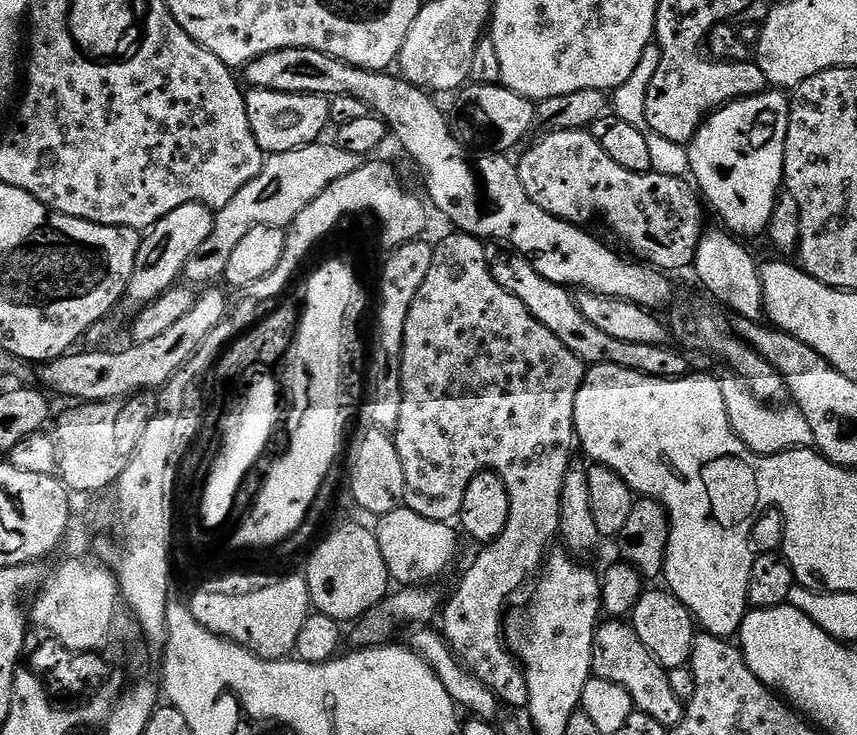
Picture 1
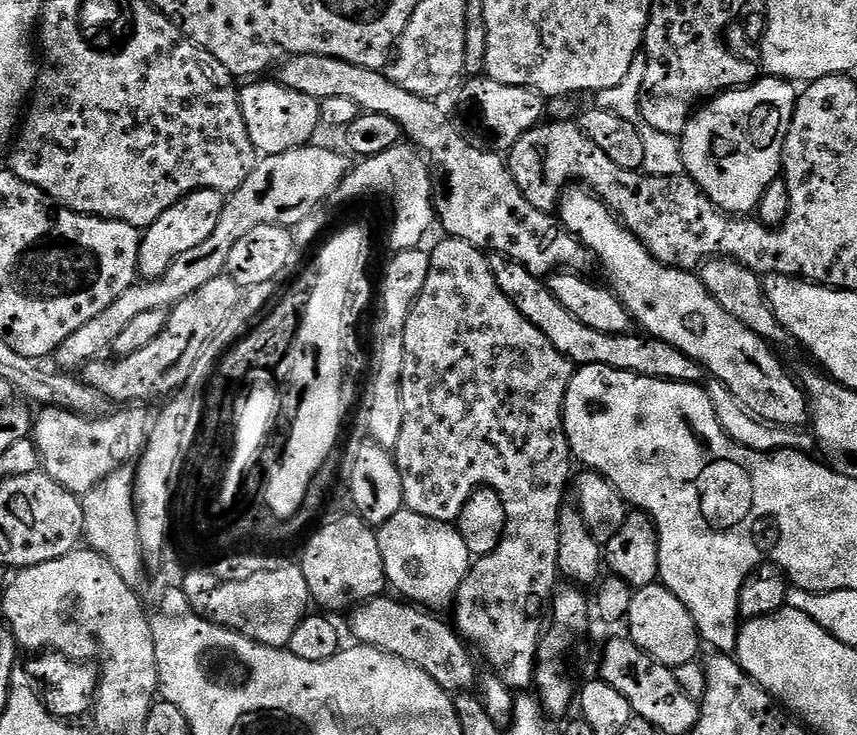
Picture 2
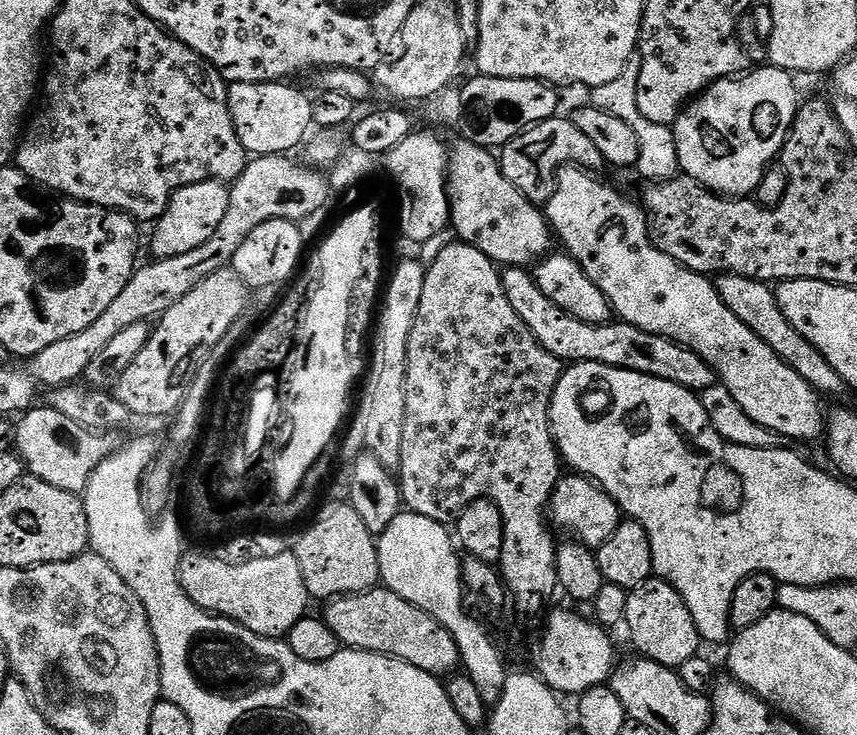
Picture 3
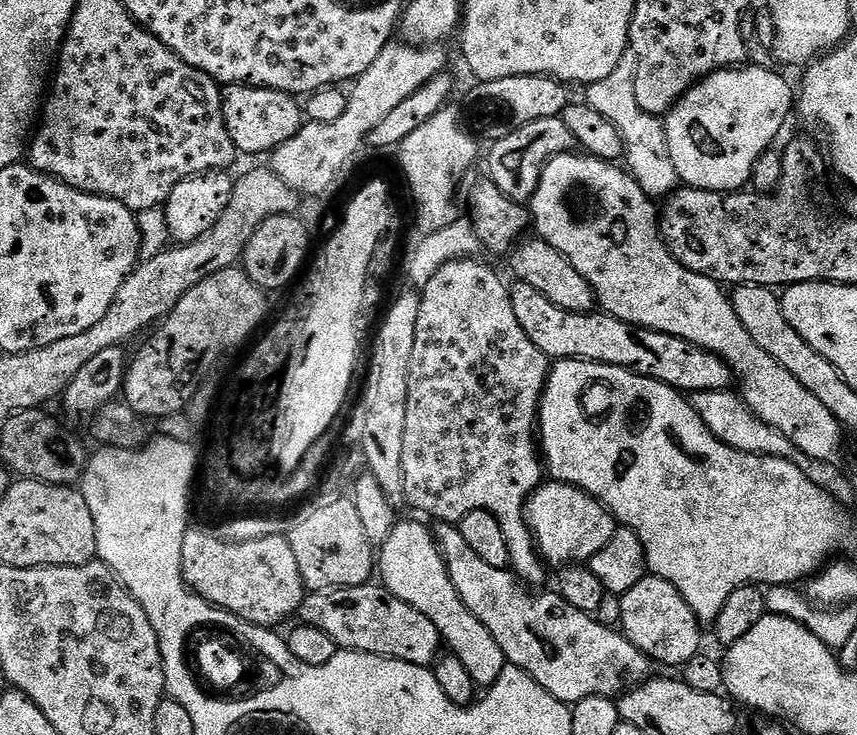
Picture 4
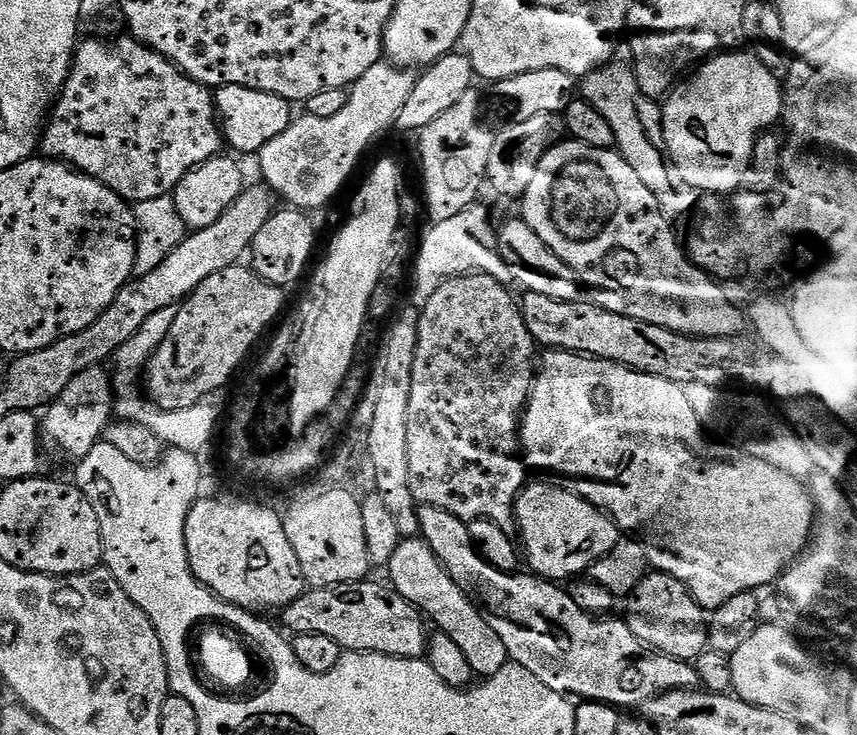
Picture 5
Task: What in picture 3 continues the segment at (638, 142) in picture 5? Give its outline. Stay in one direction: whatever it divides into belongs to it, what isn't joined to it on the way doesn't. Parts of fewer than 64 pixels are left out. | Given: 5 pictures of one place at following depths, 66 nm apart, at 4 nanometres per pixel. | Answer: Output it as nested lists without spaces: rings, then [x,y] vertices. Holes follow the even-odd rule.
[[[639,63],[628,64],[626,70],[622,70],[622,74],[618,78],[614,78],[614,82],[606,82],[606,86],[591,89],[591,103],[597,108],[614,114],[614,118],[622,118],[622,122],[630,122],[630,126],[634,126],[634,134],[638,134],[638,142],[640,143],[640,157],[636,163],[635,171],[641,172],[646,178],[645,181],[671,180],[673,176],[680,172],[676,133],[669,125],[650,122],[638,110],[639,77]]]

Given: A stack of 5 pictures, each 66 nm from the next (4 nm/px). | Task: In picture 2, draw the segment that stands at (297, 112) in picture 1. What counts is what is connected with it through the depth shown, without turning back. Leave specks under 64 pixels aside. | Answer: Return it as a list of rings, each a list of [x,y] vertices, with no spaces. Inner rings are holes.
[[[273,82],[261,90],[260,97],[253,104],[242,103],[242,118],[246,122],[250,142],[261,157],[286,154],[286,150],[305,147],[316,128],[321,127],[320,101]]]

